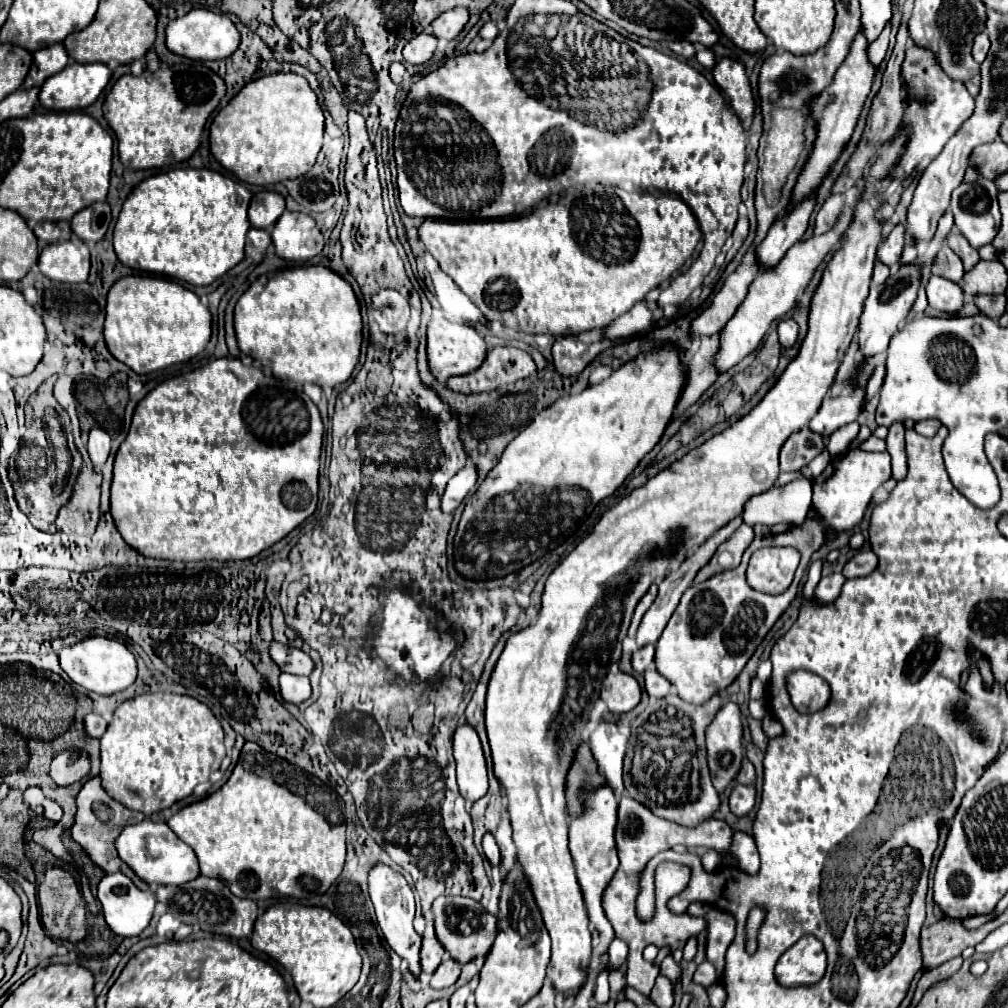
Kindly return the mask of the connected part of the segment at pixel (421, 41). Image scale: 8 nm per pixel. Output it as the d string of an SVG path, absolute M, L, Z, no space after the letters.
M419 34L411 42L407 42L403 56L409 64L425 64L437 50L437 38L433 34Z

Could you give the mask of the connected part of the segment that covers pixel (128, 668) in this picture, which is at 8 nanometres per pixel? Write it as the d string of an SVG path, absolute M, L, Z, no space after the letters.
M89 636L73 646L59 650L57 656L59 656L59 666L75 684L79 684L91 692L97 692L97 694L109 696L109 694L121 692L129 684L133 684L133 680L137 676L137 664L135 664L133 654L125 648L125 644L111 640L111 638Z

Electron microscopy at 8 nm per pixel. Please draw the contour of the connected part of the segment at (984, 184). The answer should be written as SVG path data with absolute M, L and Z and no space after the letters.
M979 176L973 184L961 184L959 188L955 188L951 194L951 212L955 216L955 228L969 240L973 250L991 244L995 234L999 232L999 222L1001 222L995 182Z

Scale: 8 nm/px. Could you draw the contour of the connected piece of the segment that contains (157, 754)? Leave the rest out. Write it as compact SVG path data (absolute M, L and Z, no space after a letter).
M171 692L143 694L123 702L115 710L107 732L101 738L101 782L103 790L107 790L111 798L131 810L141 810L151 816L153 812L161 812L177 800L189 796L197 784L207 782L211 772L219 770L223 758L223 728L203 702Z

